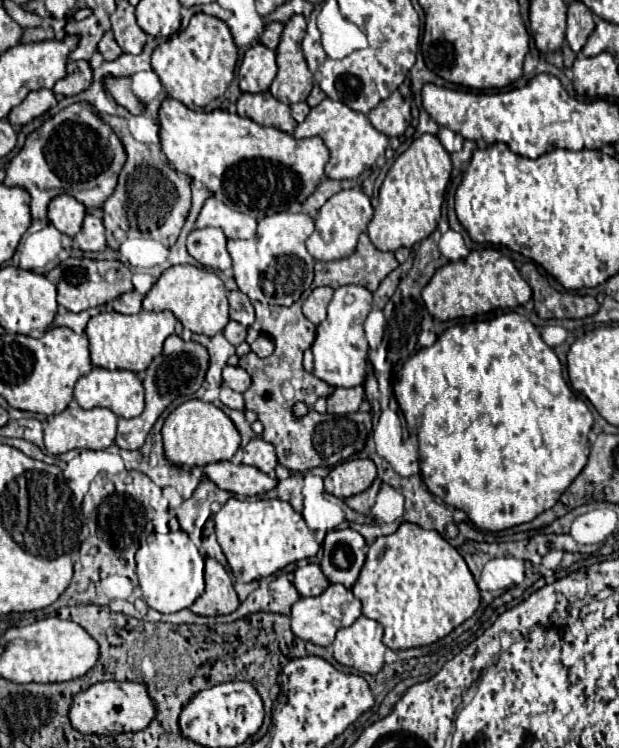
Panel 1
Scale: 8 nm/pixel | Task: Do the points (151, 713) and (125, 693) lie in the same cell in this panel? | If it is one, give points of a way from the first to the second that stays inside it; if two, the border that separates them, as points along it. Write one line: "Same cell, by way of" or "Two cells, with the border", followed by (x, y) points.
Same cell, by way of (137, 700)

